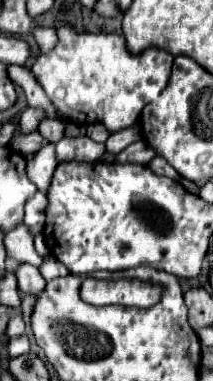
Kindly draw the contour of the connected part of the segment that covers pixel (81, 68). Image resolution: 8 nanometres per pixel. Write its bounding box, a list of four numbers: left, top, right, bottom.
[31,20,173,132]

